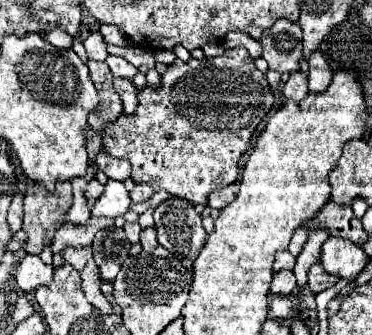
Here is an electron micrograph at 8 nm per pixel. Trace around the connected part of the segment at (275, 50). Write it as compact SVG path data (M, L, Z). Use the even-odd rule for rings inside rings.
M279 19L273 27L263 31L259 43L263 47L261 57L269 63L269 69L275 69L279 73L299 71L299 59L303 55L303 49L301 27L297 23Z

